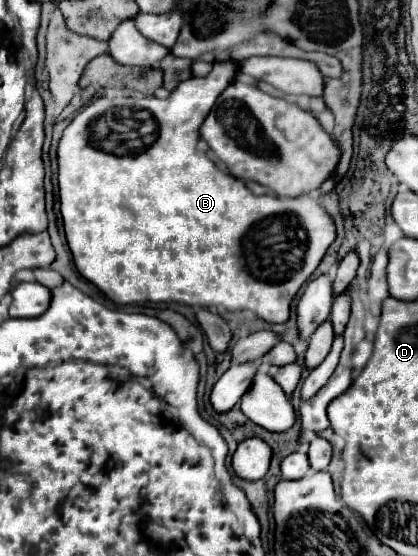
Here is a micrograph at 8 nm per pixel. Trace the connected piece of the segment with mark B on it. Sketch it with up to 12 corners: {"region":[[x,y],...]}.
{"region":[[236,74],[100,96],[58,144],[66,242],[116,304],[286,322],[336,238],[198,130]]}

